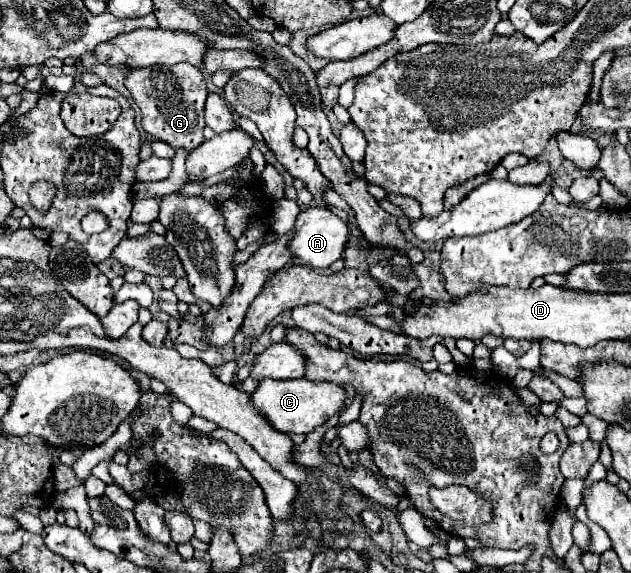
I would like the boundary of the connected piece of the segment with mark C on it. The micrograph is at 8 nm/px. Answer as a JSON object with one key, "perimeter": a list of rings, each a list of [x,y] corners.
{"perimeter":[[[264,379],[258,383],[256,391],[250,395],[250,405],[256,409],[276,431],[280,433],[310,433],[322,425],[330,415],[338,413],[346,399],[344,389],[334,383],[314,383],[308,379]]]}

